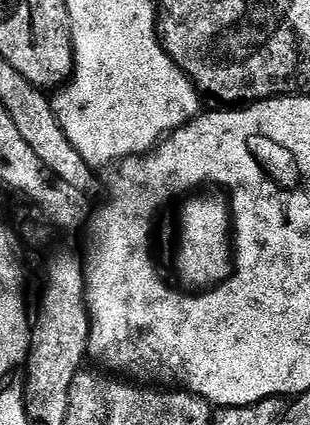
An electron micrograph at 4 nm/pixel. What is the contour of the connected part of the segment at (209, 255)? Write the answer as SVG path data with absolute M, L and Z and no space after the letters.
M190 197L181 210L181 250L177 258L180 281L190 289L202 290L225 281L233 267L233 219L231 210L217 198Z

